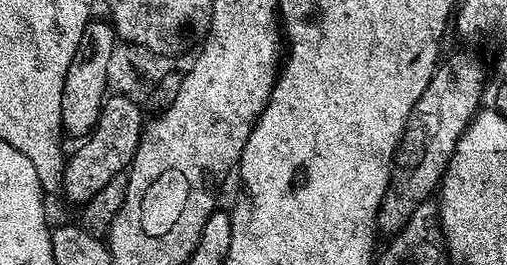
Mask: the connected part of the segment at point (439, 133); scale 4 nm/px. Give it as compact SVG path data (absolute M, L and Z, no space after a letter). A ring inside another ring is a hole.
M455 53L436 68L429 87L421 91L421 99L413 107L407 120L407 132L395 155L395 168L391 171L391 182L381 199L379 208L379 229L387 235L398 233L409 215L423 201L438 190L443 172L451 167L459 140L471 118L479 112L483 97L483 84L487 81L487 69L479 57L471 53Z

